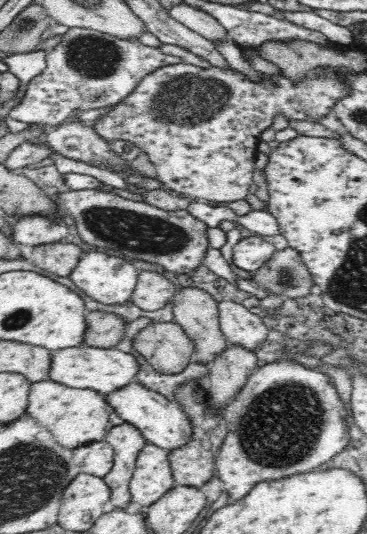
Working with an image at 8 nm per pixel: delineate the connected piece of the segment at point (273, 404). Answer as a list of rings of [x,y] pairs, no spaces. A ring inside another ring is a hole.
[[[285,360],[258,368],[221,412],[223,419],[228,421],[228,434],[214,458],[215,472],[224,482],[226,492],[236,501],[243,499],[258,482],[314,472],[324,462],[330,462],[334,456],[343,452],[351,440],[349,415],[332,383],[333,379],[316,368],[311,370],[294,360]]]

